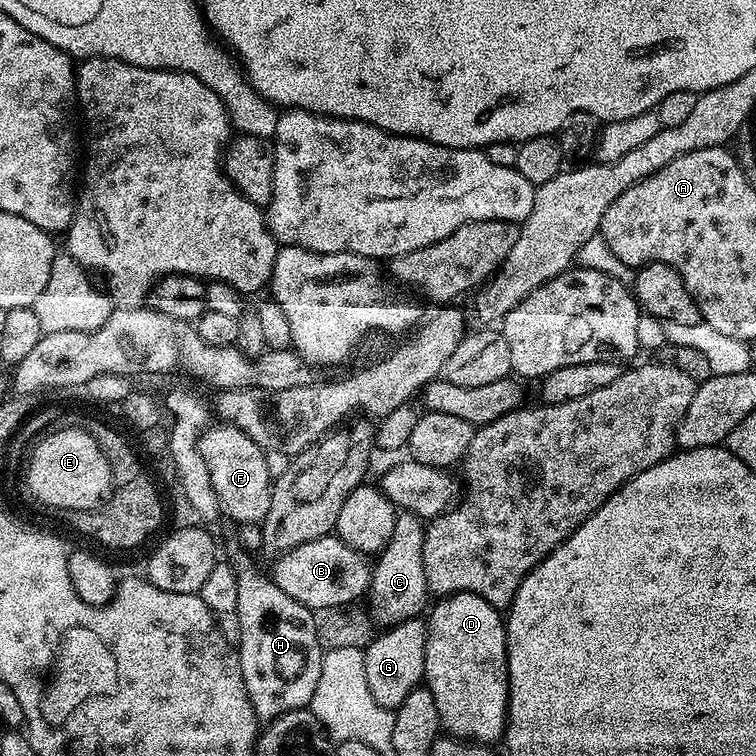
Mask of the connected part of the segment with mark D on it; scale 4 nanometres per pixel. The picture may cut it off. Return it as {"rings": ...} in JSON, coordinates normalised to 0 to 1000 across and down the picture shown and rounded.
{"rings":[[[601,783],[570,800],[563,815],[563,876],[560,903],[574,918],[583,964],[604,976],[624,976],[631,968],[640,974],[655,958],[665,959],[672,946],[672,839],[663,806],[648,802],[632,786]]]}

